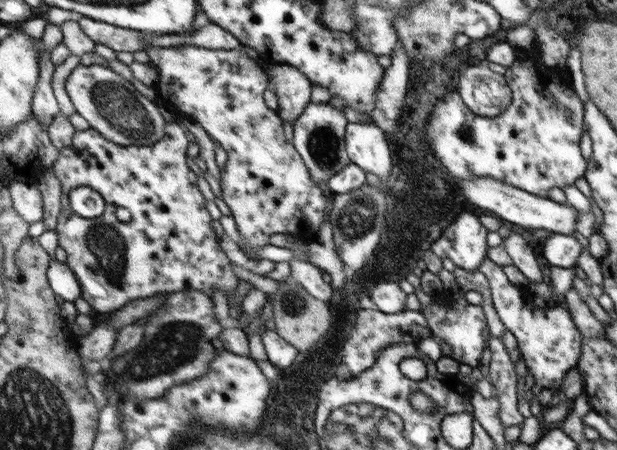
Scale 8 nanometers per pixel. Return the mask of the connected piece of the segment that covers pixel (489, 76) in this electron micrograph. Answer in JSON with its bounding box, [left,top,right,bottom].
[456,64,512,118]

